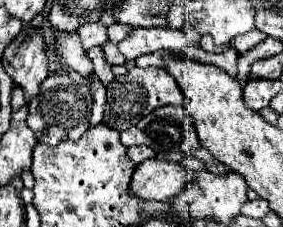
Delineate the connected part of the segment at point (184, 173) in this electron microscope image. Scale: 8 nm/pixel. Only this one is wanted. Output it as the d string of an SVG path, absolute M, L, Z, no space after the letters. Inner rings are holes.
M147 159L137 165L131 193L143 199L157 199L157 201L171 201L175 199L189 181L189 169L183 163L161 161L161 159Z

